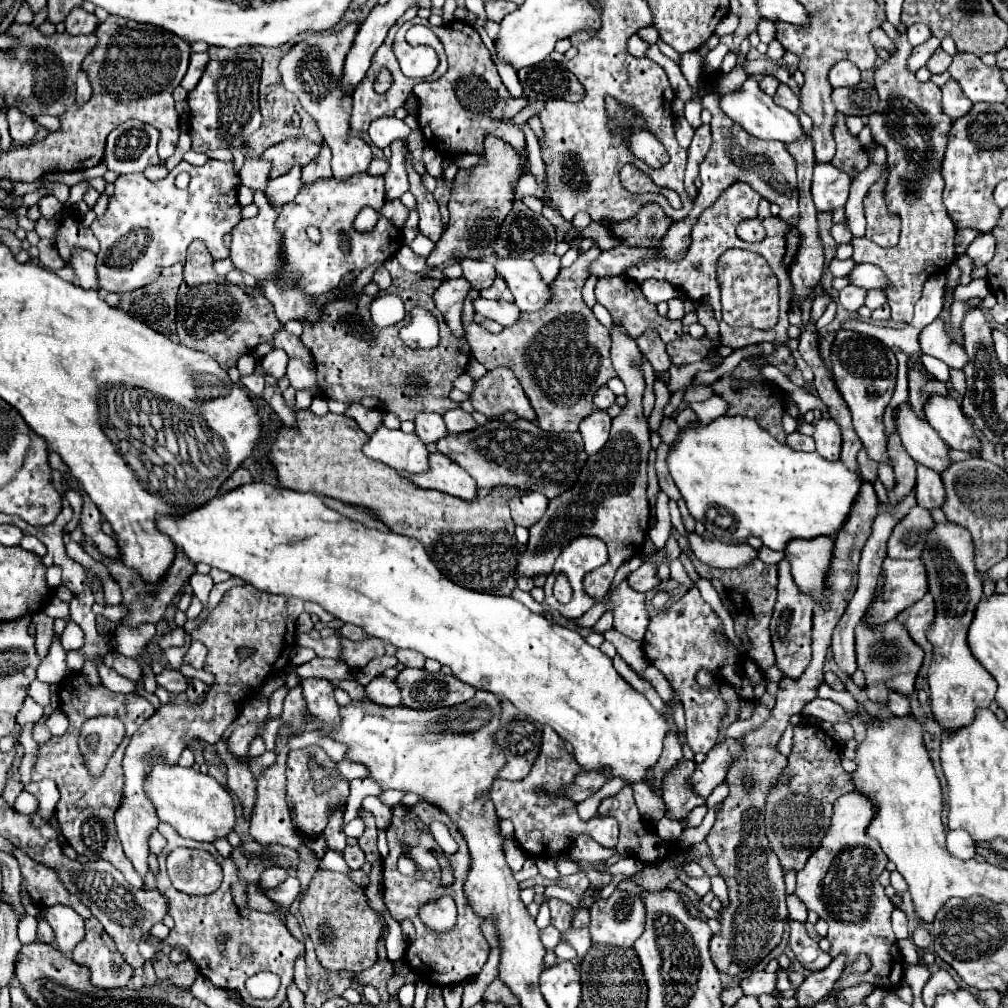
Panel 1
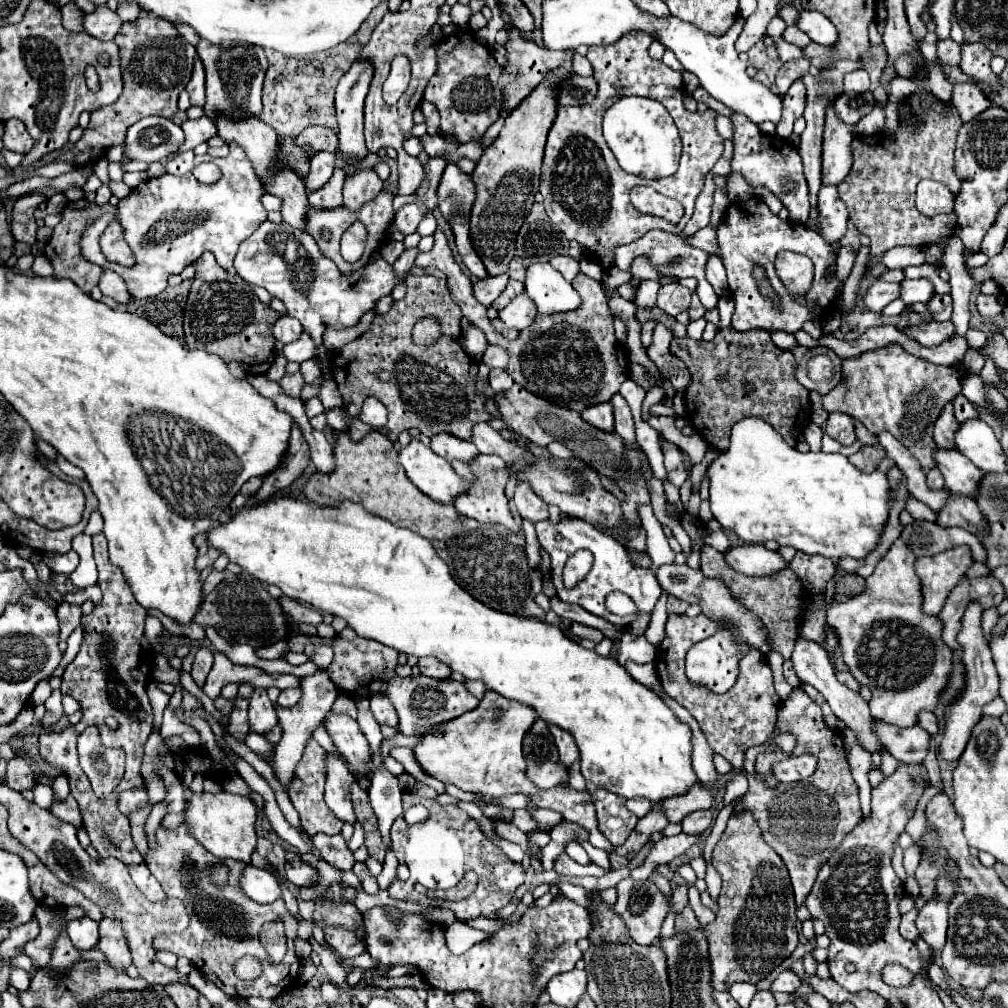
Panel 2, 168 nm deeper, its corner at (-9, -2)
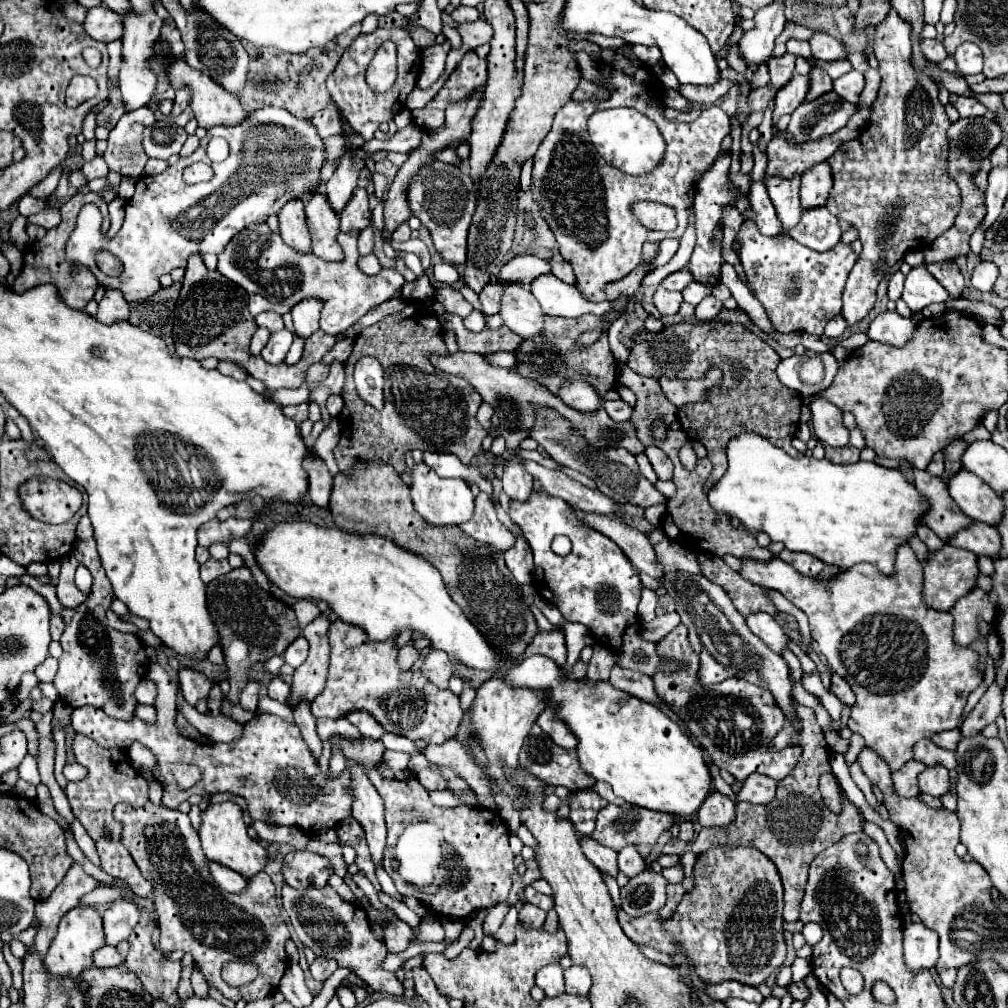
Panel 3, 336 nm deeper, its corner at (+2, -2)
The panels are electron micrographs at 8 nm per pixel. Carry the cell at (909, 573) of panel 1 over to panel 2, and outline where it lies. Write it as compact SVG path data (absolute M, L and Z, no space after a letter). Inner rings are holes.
M956 547L934 557L916 559L914 569L922 583L922 597L924 597L922 611L926 615L940 613L948 593L956 587L960 577L964 577L970 563L972 563L972 553L968 547Z

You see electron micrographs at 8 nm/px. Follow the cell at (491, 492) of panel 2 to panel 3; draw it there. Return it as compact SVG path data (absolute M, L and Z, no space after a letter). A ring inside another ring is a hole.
M481 493L477 499L475 499L475 519L461 525L461 529L473 537L475 541L481 541L481 543L487 543L487 545L493 545L495 549L499 551L507 551L515 545L515 537L513 533L509 533L497 519L497 513L495 513L495 507L491 503L491 499Z

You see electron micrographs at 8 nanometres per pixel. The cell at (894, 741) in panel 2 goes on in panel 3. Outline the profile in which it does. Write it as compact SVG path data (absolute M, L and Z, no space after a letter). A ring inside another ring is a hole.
M921 739L915 747L913 747L913 757L923 761L925 765L945 765L947 769L955 769L957 761L955 755L947 749L937 747L931 739Z

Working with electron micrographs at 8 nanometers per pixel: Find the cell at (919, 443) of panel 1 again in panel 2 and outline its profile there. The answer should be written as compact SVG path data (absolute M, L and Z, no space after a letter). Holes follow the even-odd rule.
M936 447L932 451L932 457L936 461L936 467L944 475L948 491L966 493L968 497L976 493L982 471L968 457L964 457L958 449L942 449L942 447Z

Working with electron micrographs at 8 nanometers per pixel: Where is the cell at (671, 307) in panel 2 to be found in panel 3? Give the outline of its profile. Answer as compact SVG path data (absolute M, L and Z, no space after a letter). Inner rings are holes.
M663 287L657 289L655 293L655 307L661 315L673 315L679 311L679 305L683 303L683 295L675 291L667 291Z

